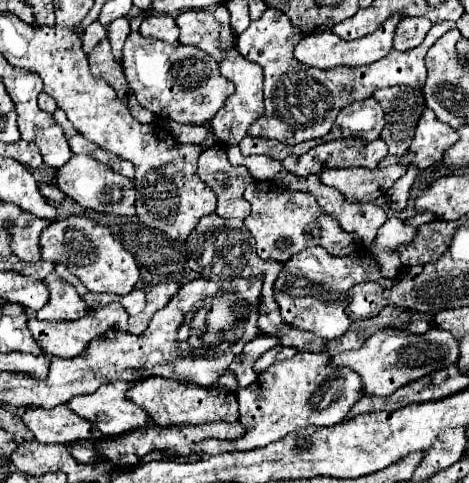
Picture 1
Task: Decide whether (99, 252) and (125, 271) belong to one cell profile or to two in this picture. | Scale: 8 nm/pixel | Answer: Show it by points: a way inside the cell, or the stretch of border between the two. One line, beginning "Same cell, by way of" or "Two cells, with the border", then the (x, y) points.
Same cell, by way of (121, 266)

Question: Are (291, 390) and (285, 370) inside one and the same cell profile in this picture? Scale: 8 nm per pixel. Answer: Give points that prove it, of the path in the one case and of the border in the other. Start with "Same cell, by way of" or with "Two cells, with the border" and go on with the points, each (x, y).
Same cell, by way of (287, 380)

